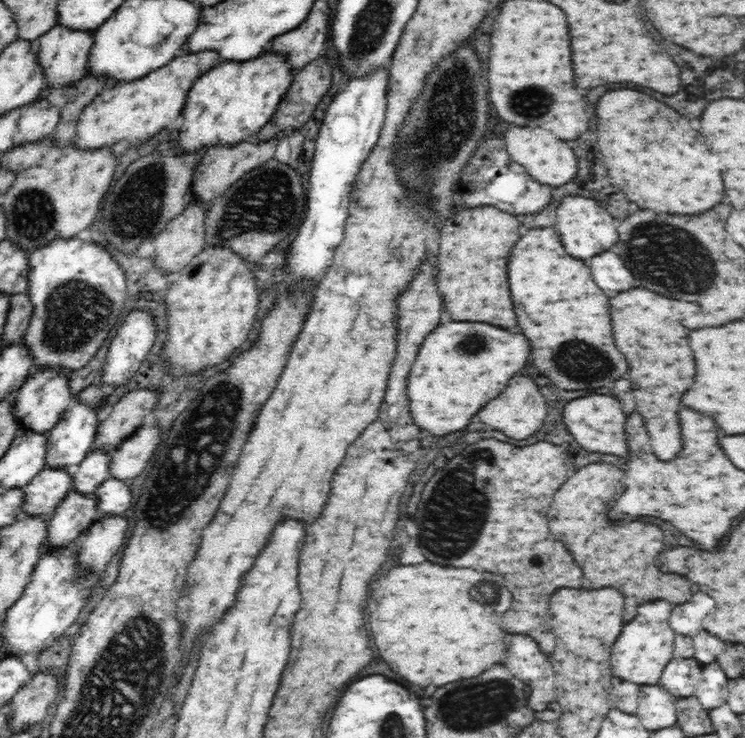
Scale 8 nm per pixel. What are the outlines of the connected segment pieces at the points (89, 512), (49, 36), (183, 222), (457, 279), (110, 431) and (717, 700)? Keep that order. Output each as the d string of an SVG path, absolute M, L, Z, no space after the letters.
M72 489L48 518L50 535L44 546L48 548L48 544L60 545L62 541L75 540L96 520L98 512L95 493L78 494Z
M58 24L36 39L37 59L46 73L47 86L68 86L87 76L90 49L94 42L93 34L94 30L70 30Z
M191 199L184 211L169 220L169 224L155 237L153 263L162 274L178 274L206 246L206 220L211 204Z
M489 205L465 208L460 206L452 220L440 228L440 292L448 300L452 320L484 320L500 324L500 328L520 328L508 290L508 254L518 236L518 220L510 212Z
M151 388L125 394L105 415L95 436L94 448L113 452L141 427L144 416L153 411L158 397L159 390Z
M716 661L706 666L702 664L698 690L695 690L693 695L705 709L716 708L722 702L726 702L729 696L728 682L729 678Z

